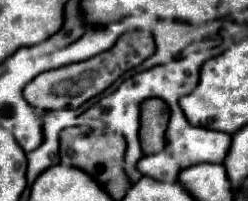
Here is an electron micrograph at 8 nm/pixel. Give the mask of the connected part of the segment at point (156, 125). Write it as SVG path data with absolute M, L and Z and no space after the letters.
M148 98L140 106L140 146L144 156L164 150L164 132L168 126L170 110L164 100Z

